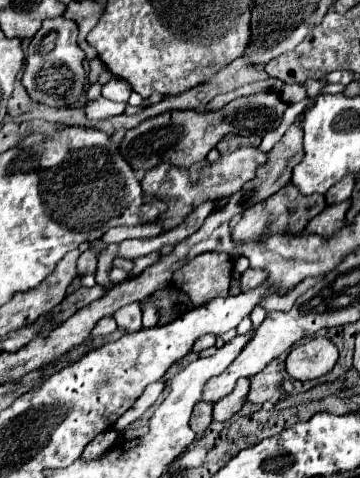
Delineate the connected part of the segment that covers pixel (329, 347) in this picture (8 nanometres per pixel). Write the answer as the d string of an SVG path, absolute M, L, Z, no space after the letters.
M314 337L296 345L286 359L286 371L300 381L314 381L332 371L338 361L336 345L326 337Z

